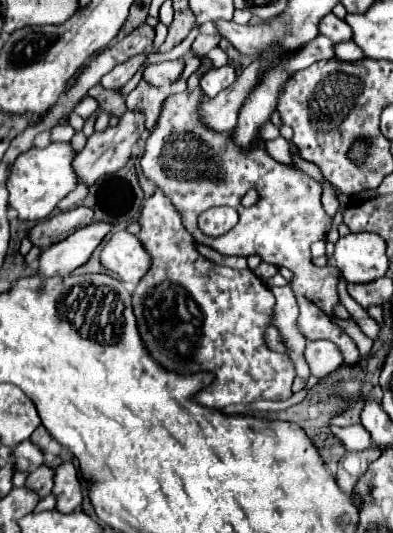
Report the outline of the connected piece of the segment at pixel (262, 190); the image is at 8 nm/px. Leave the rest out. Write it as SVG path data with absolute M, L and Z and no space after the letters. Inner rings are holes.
M202 90L182 92L168 96L164 102L158 126L146 140L146 150L140 160L140 166L148 180L152 180L176 206L182 214L186 230L194 236L196 242L210 246L222 256L244 256L258 254L264 262L274 266L284 266L294 272L292 290L300 306L298 330L310 342L330 340L342 350L342 366L354 366L358 362L358 348L350 336L346 336L338 326L332 324L332 308L338 304L338 270L332 266L316 268L310 256L310 244L324 238L324 232L330 228L330 220L320 204L322 186L304 174L302 170L292 170L278 164L268 156L264 142L260 140L252 150L242 152L232 146L228 132L216 134L204 128L198 122L196 106ZM248 190L258 192L258 202L252 208L242 206L242 198ZM212 206L232 206L238 210L238 224L224 236L206 236L196 226L200 212Z

